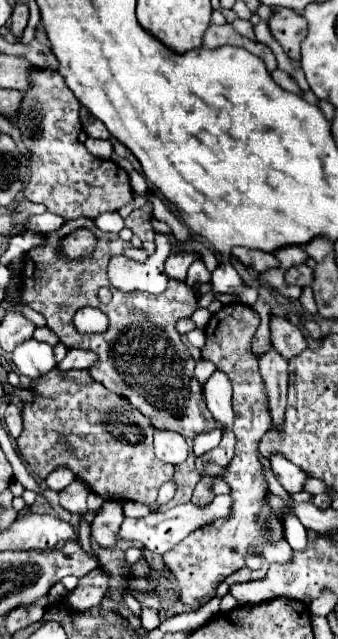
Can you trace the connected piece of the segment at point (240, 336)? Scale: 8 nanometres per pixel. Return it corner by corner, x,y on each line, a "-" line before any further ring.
245,304
223,306
217,314
211,316
205,336
207,344
201,350
201,358
225,372
233,382
233,412
235,412
235,456
227,466
223,480
231,486
233,512
227,520
215,520
207,528
191,532
175,548
171,548
163,560
165,566
175,574
181,590
181,602
191,610
197,610
215,596
215,588
233,572
243,568
243,562
251,554
261,554
267,540
283,538
281,518
271,512
265,504
267,484
261,472
261,462
257,458
257,446
263,434
271,428
271,416
267,416
267,400
263,392
263,380
257,368
255,356
251,356
251,340
259,326
259,316
251,312

